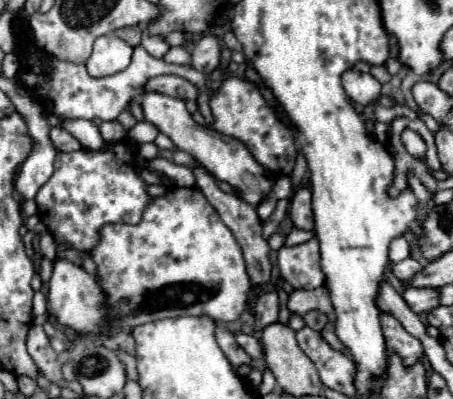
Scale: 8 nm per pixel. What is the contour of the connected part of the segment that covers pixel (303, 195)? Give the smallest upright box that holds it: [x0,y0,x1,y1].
[290,188,314,230]

